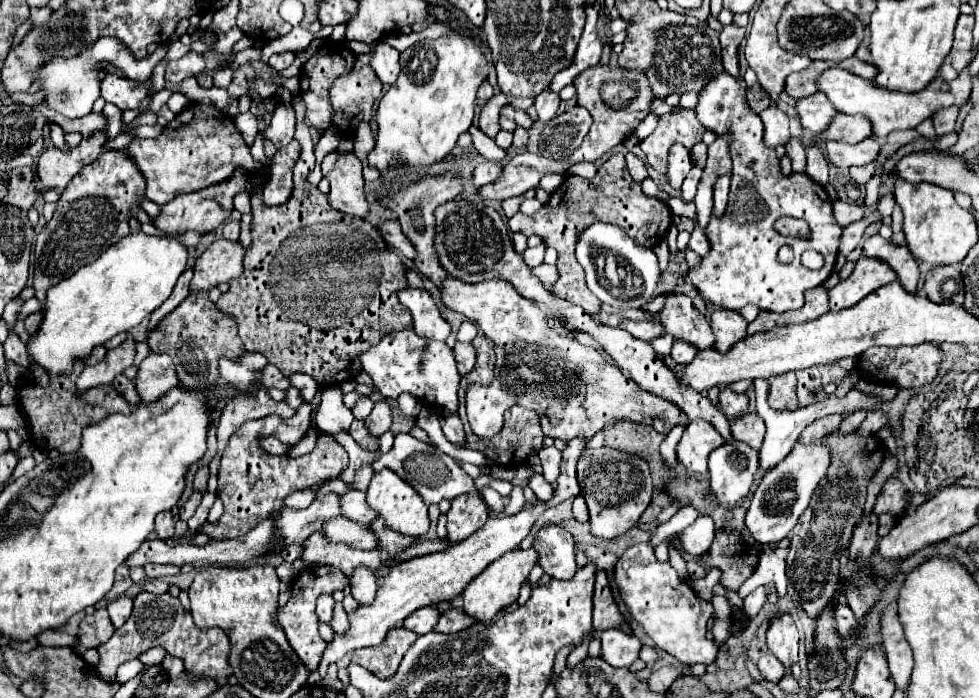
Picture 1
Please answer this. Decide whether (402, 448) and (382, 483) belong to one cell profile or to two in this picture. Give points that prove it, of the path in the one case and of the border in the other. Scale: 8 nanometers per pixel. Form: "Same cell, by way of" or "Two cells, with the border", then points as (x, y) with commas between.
Two cells, with the border (373, 475), (380, 474), (386, 469), (396, 472), (407, 484), (410, 484), (410, 487), (413, 487), (418, 492), (423, 502), (428, 505)

